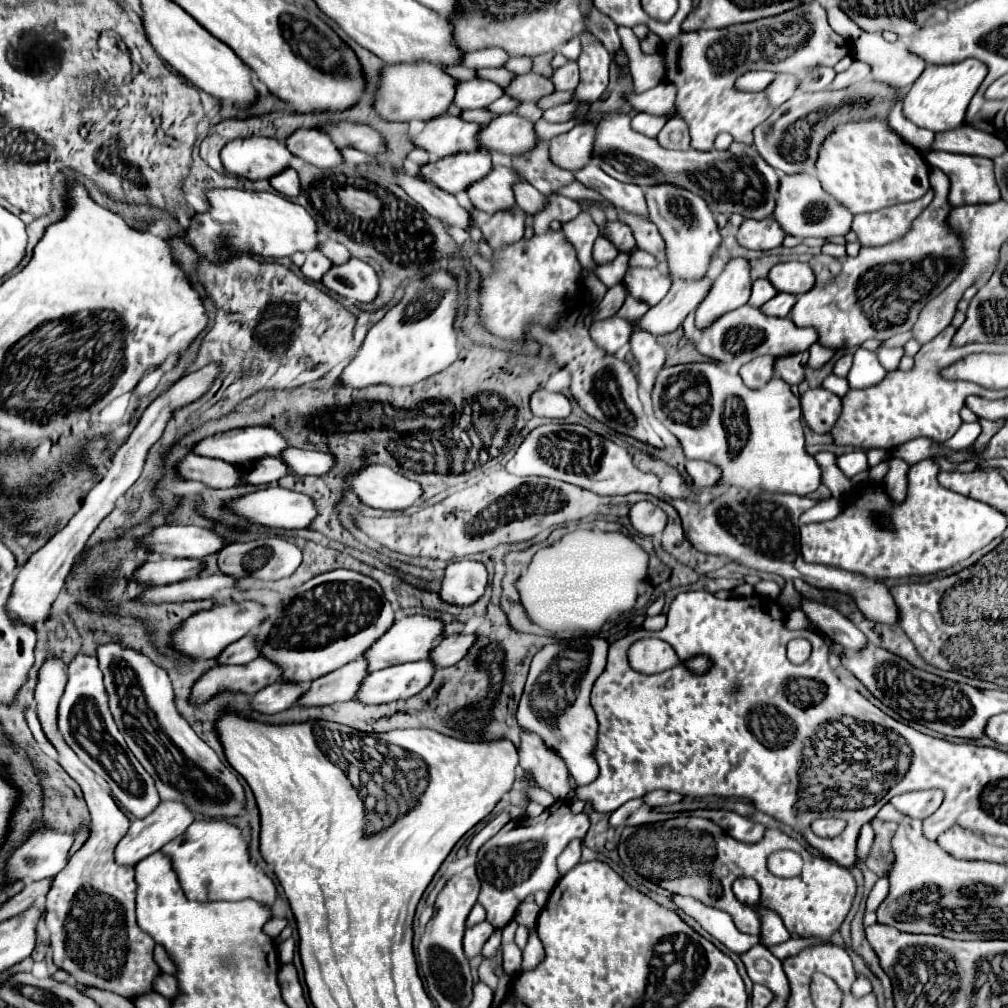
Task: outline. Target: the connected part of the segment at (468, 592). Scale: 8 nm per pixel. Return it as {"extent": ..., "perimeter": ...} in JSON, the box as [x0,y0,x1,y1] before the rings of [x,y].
{"extent":[439,561,487,607],"perimeter":[[[457,561],[449,563],[445,577],[441,581],[439,597],[447,605],[467,607],[473,605],[485,591],[487,569],[477,561]]]}

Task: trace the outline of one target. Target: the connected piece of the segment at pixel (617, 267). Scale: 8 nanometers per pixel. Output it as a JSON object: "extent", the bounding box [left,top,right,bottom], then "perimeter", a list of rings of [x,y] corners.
{"extent":[597,253,630,287],"perimeter":[[[619,253],[615,261],[611,261],[611,263],[607,263],[607,265],[599,265],[599,269],[597,269],[599,279],[601,279],[607,287],[619,285],[619,283],[623,281],[625,271],[627,271],[627,259],[630,259],[630,255],[627,253]]]}

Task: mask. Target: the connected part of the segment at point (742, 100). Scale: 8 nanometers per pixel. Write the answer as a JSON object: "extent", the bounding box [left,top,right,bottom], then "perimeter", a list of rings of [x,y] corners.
{"extent":[663,1,861,151],"perimeter":[[[811,1],[775,17],[731,25],[731,29],[683,33],[677,37],[677,41],[671,41],[663,47],[665,69],[667,79],[681,89],[681,103],[687,105],[691,147],[697,151],[711,151],[719,133],[729,133],[735,141],[747,145],[753,143],[753,129],[765,121],[773,109],[767,105],[761,93],[743,93],[733,89],[733,81],[741,73],[751,69],[801,73],[801,69],[811,69],[813,65],[833,67],[851,51],[851,45],[845,37],[855,41],[859,35],[861,29],[853,25],[853,21],[849,21],[847,14],[839,7],[827,12],[819,5],[819,1]]]}

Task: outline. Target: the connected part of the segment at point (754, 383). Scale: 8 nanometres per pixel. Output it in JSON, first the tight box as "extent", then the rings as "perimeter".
{"extent":[739,357,775,389],"perimeter":[[[757,357],[749,363],[745,363],[739,369],[739,375],[749,389],[761,389],[775,375],[775,359],[773,357]]]}

